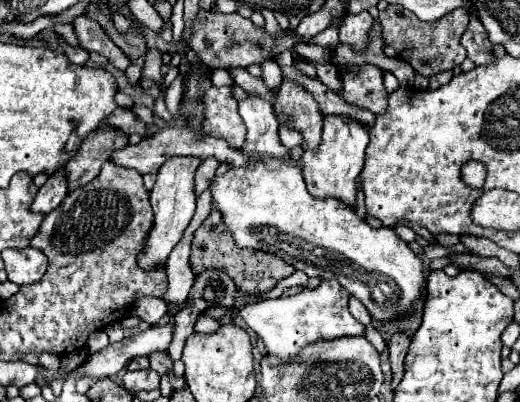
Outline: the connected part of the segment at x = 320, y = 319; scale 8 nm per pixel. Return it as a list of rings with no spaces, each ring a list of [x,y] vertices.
[[[322,281],[316,289],[304,289],[292,297],[266,299],[260,303],[250,303],[238,309],[238,315],[246,325],[262,339],[266,351],[278,359],[292,359],[300,349],[318,339],[336,339],[342,335],[364,335],[364,325],[360,325],[348,311],[348,293],[334,281]]]

